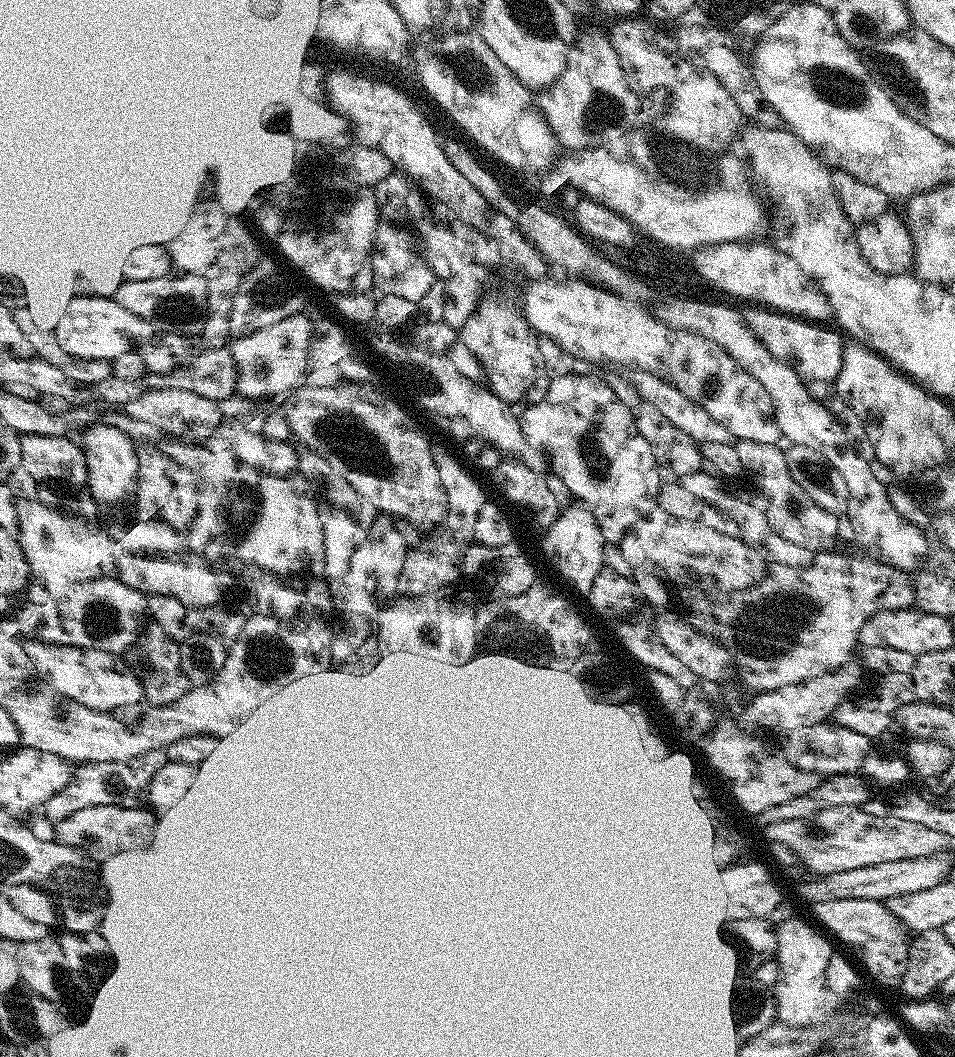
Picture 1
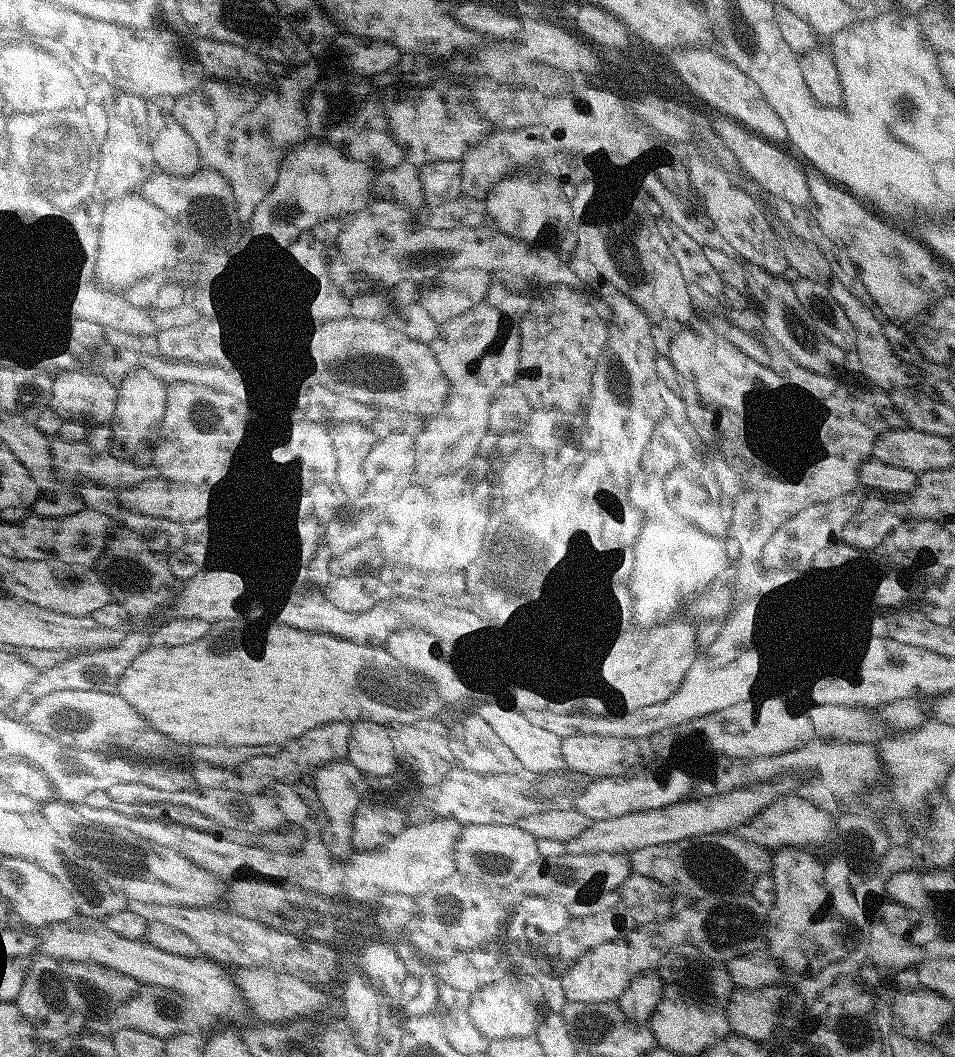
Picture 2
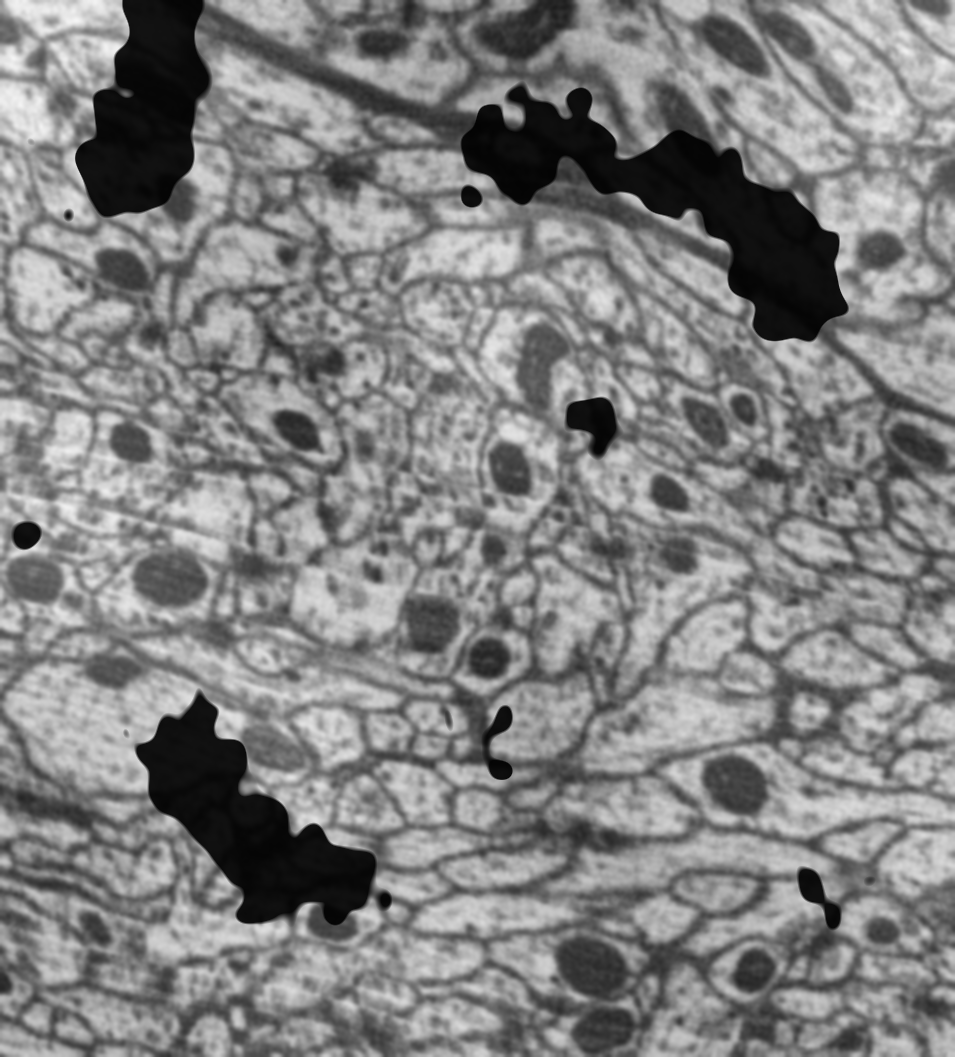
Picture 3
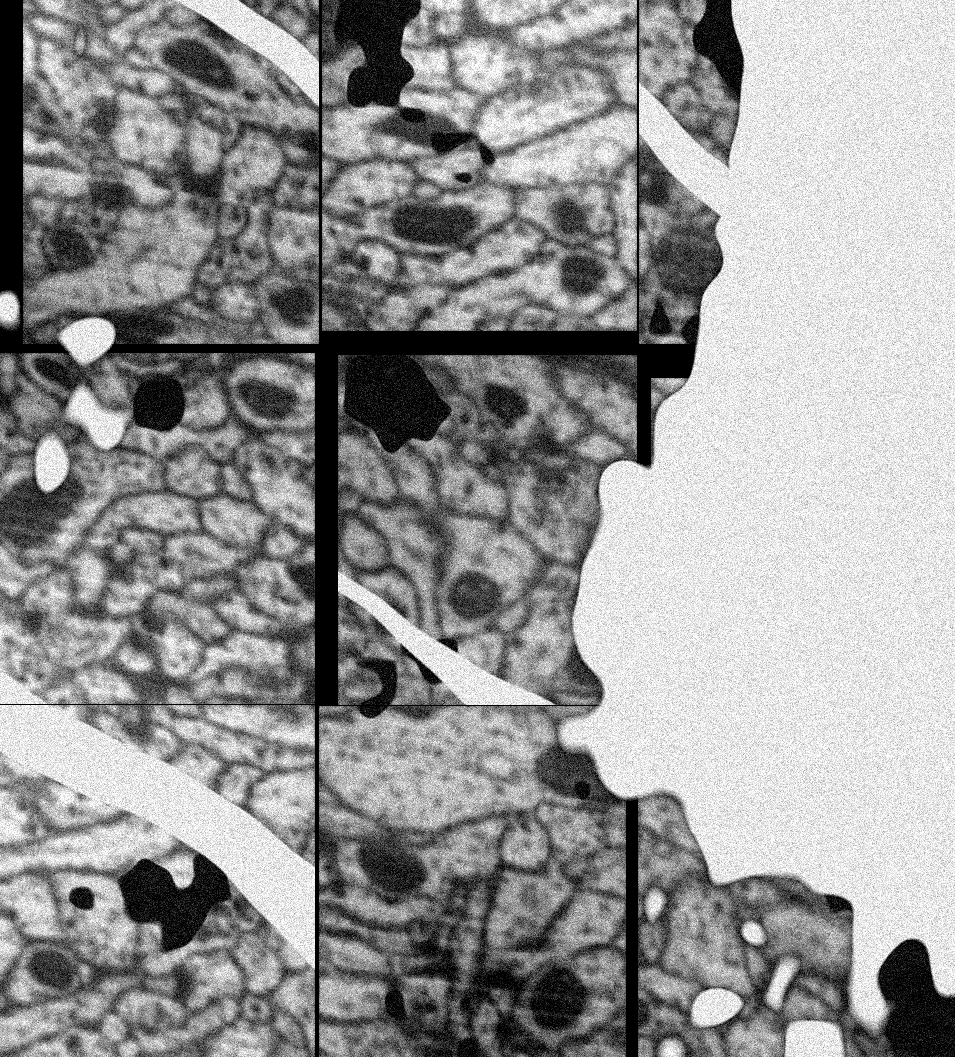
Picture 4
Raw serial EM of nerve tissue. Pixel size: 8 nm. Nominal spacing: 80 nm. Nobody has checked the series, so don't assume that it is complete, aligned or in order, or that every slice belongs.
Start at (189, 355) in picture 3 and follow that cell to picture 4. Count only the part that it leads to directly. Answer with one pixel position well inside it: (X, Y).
(411, 696)

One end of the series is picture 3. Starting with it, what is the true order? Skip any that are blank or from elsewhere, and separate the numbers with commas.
3, 2, 1, 4

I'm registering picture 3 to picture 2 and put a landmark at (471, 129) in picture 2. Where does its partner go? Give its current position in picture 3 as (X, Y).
(391, 227)

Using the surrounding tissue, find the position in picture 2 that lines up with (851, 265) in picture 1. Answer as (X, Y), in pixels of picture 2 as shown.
(802, 95)

